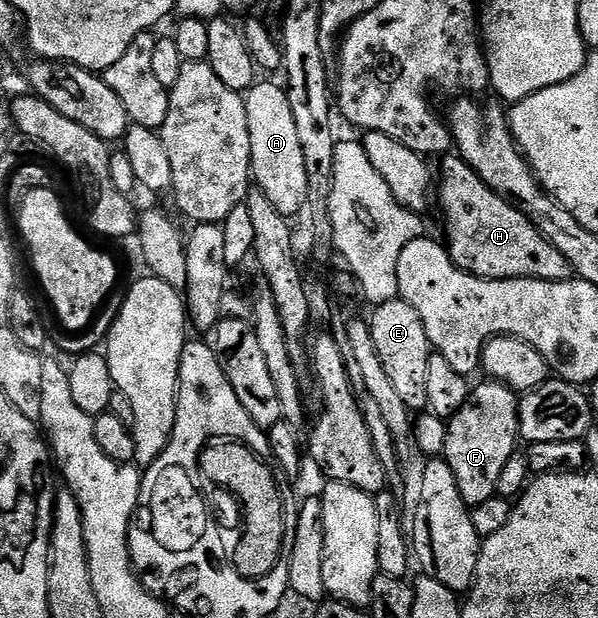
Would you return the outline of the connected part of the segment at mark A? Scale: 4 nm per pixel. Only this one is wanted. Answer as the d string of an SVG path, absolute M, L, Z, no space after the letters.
M258 81L244 95L247 128L251 132L252 177L255 186L266 194L281 214L293 216L306 209L309 201L307 168L303 168L303 148L299 148L299 132L291 117L291 104L284 85Z

